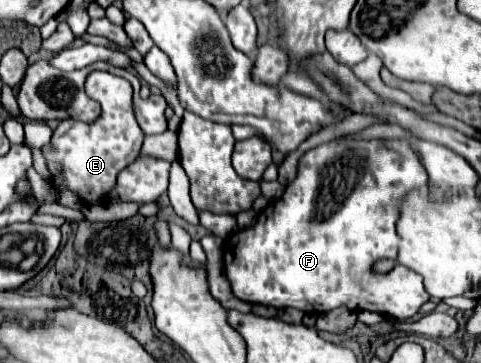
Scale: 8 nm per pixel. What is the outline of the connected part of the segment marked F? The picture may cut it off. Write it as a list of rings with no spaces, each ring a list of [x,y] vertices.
[[[336,138],[332,142],[320,144],[312,150],[308,150],[308,152],[304,152],[298,160],[296,178],[286,186],[284,194],[278,200],[272,200],[262,210],[262,212],[266,212],[266,216],[260,214],[258,222],[252,228],[238,230],[226,242],[228,248],[224,252],[224,266],[226,266],[226,276],[232,284],[234,296],[248,302],[248,304],[266,304],[266,306],[274,306],[274,308],[298,308],[302,312],[314,312],[314,314],[322,314],[322,312],[334,310],[338,306],[346,306],[346,308],[356,310],[356,312],[370,310],[370,312],[378,312],[378,314],[390,314],[396,320],[412,318],[418,312],[418,308],[430,298],[424,290],[422,276],[418,276],[416,272],[412,272],[410,268],[406,268],[402,264],[396,264],[386,274],[374,272],[372,266],[378,260],[394,260],[396,262],[398,244],[400,244],[400,238],[396,234],[396,218],[398,218],[398,208],[400,208],[402,196],[404,196],[404,192],[408,192],[412,188],[422,188],[424,184],[428,184],[428,174],[424,172],[424,166],[420,164],[420,156],[416,156],[416,152],[412,152],[412,146],[404,144],[404,140],[382,140],[382,138],[378,138],[378,140],[348,140],[348,138]]]

